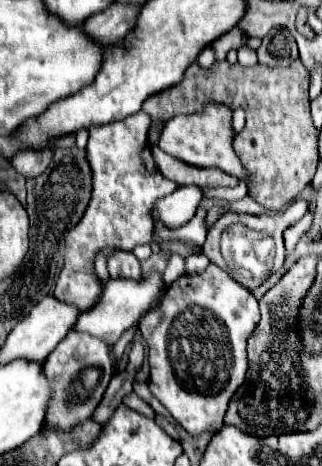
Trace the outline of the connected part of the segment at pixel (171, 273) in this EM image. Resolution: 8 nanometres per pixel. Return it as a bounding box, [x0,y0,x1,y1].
[163,254,185,286]

